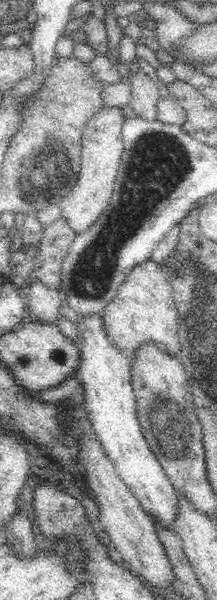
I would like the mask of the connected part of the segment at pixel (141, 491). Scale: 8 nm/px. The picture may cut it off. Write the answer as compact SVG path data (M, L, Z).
M101 316L83 318L83 324L78 325L78 328L84 339L83 344L78 344L81 347L81 363L76 375L85 387L85 410L98 442L114 471L138 500L146 515L155 522L156 527L175 532L182 542L180 533L176 531L181 498L142 432L138 420L137 398L131 381L131 359L108 343L102 331Z

